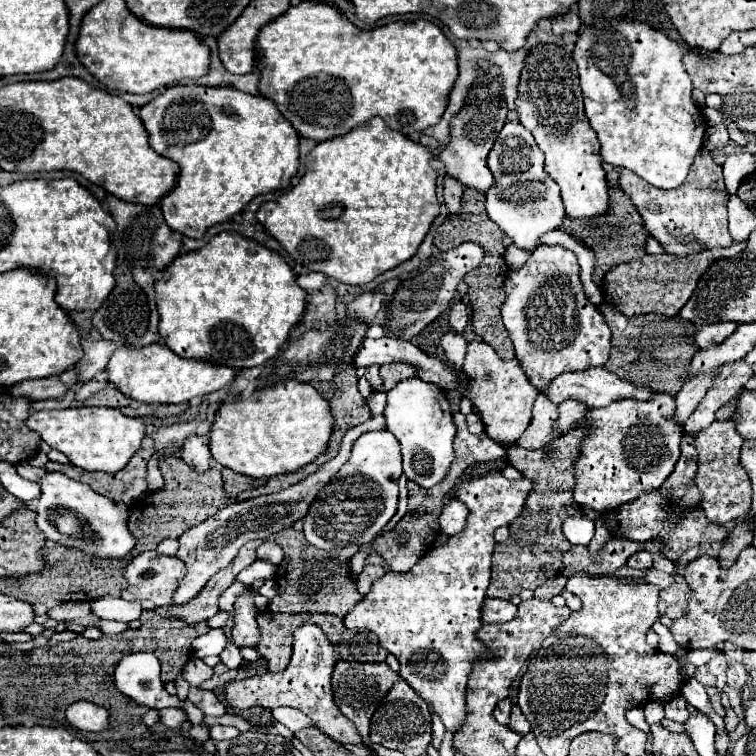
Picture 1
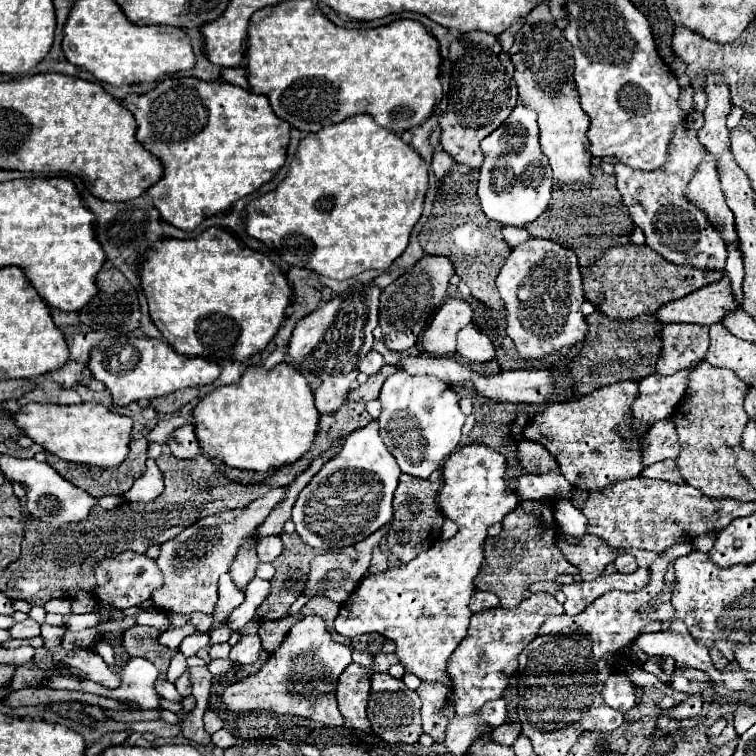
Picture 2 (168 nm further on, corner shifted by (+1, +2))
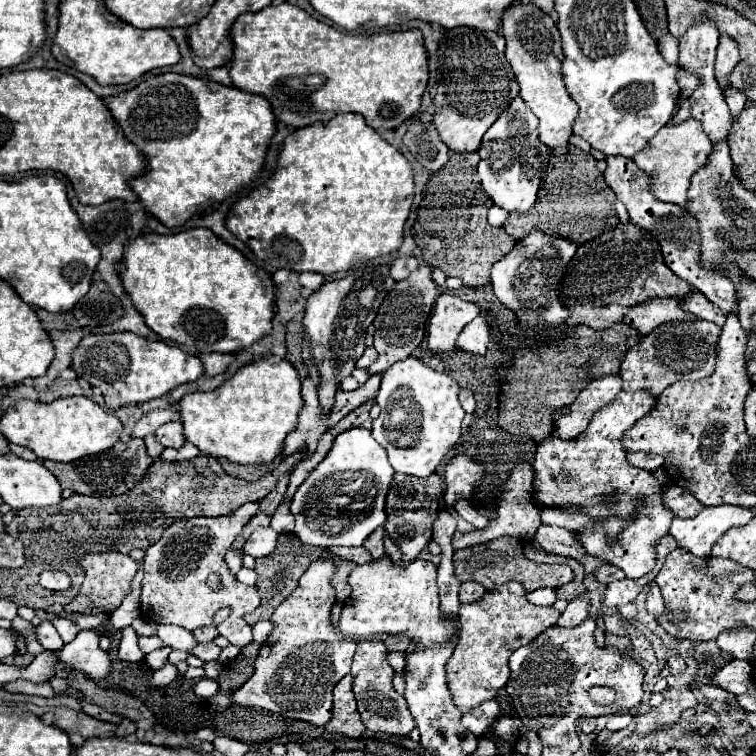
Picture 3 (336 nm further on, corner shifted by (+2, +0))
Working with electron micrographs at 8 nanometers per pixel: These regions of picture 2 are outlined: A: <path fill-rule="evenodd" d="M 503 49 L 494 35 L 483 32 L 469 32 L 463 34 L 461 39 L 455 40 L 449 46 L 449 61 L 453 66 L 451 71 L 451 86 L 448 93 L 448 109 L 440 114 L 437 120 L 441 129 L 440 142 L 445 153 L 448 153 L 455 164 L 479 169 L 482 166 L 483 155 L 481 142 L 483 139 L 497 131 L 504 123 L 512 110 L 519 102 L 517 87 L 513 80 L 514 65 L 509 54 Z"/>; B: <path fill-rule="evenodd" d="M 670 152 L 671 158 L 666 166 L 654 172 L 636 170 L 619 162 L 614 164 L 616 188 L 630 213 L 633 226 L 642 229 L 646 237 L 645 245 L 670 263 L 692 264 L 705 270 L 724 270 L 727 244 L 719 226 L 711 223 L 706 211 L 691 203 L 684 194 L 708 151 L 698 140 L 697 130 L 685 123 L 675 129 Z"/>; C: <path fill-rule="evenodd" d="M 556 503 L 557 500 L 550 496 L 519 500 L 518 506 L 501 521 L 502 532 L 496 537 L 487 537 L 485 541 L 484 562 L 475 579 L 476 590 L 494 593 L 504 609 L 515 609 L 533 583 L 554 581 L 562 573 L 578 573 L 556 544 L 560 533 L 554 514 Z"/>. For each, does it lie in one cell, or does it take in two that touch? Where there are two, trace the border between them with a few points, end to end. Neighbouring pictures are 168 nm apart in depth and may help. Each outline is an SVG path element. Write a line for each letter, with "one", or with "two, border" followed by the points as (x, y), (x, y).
A: one
B: one
C: one

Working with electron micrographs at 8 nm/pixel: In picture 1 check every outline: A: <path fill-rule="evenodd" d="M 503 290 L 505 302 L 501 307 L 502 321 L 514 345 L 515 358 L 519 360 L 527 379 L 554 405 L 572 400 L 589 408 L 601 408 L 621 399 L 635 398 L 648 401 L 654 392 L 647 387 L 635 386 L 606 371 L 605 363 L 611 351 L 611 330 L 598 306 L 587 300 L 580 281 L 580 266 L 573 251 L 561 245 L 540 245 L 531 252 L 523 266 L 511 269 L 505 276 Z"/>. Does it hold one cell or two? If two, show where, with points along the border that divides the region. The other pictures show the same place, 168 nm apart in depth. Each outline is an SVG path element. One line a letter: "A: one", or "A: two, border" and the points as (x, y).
A: two, border (603, 367), (593, 366), (583, 370), (563, 371), (547, 385), (544, 391)

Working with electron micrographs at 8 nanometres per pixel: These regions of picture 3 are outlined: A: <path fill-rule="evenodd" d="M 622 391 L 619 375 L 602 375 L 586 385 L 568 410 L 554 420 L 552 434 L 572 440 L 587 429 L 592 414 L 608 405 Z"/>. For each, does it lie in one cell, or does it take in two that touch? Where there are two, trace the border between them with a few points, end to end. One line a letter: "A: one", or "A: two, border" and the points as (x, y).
A: one

